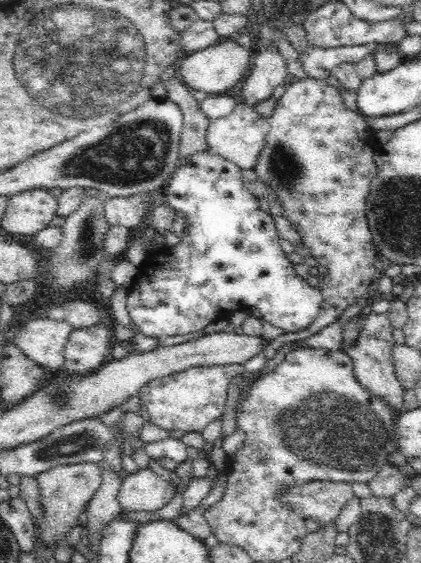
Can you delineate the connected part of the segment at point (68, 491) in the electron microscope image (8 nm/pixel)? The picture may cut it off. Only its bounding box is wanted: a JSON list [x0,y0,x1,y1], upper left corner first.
[36,462,103,547]

